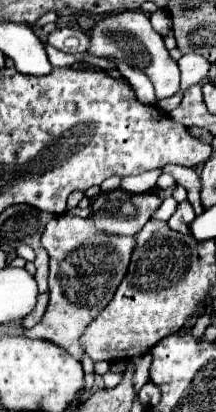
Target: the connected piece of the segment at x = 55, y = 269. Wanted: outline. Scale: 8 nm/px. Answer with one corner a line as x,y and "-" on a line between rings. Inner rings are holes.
53,217
41,237
43,247
51,257
49,269
49,307
43,319
33,327
23,331
27,337
39,337
61,345
77,361
85,357
81,349
81,333
109,305
117,285
121,283
131,251
135,247
135,237
109,237
95,231
93,221
81,217

